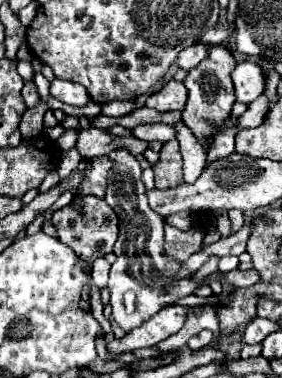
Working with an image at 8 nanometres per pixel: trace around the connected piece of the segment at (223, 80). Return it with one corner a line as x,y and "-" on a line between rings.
216,45
216,47
210,47
210,55
198,67
190,69
188,77
184,79
184,85
188,89
188,103
182,111
182,121
186,123
186,127
192,129
192,133
202,145
208,145
216,133
216,127
230,117
232,105
236,101
234,85
230,79
230,73
234,67
236,67
236,61
232,53
226,47

